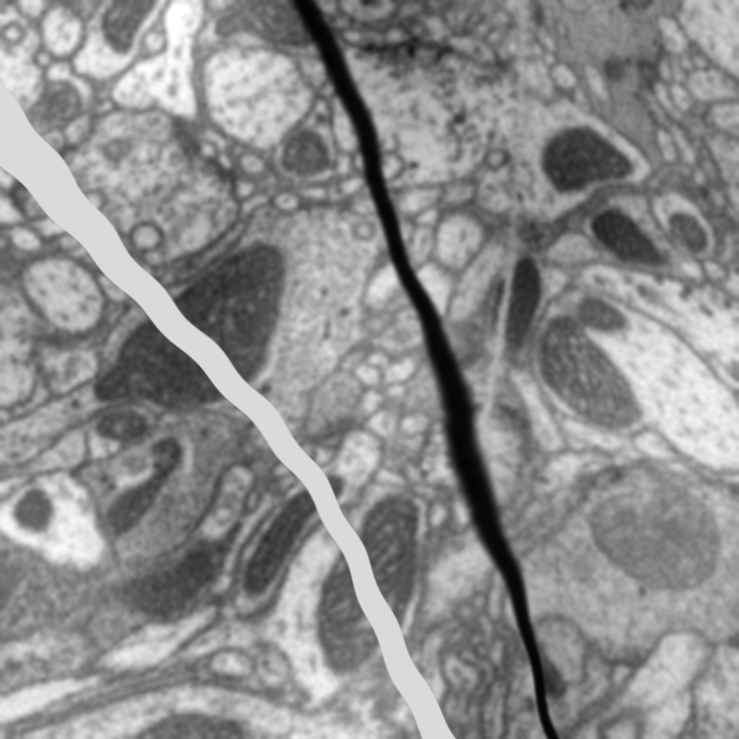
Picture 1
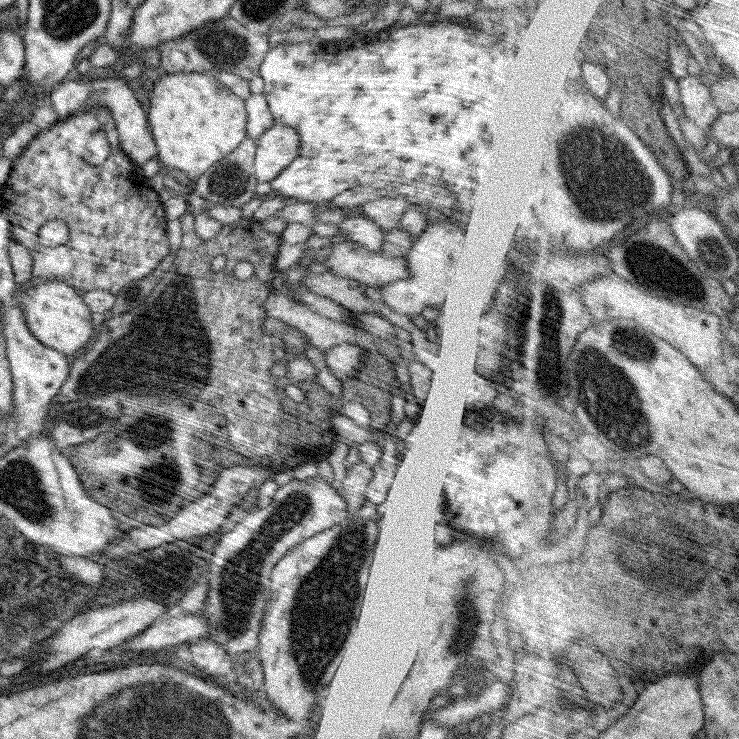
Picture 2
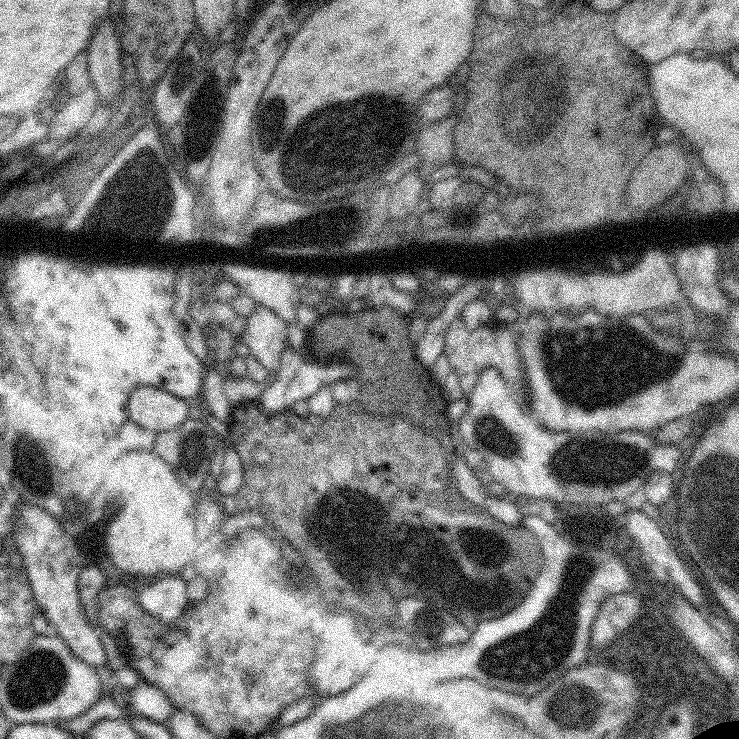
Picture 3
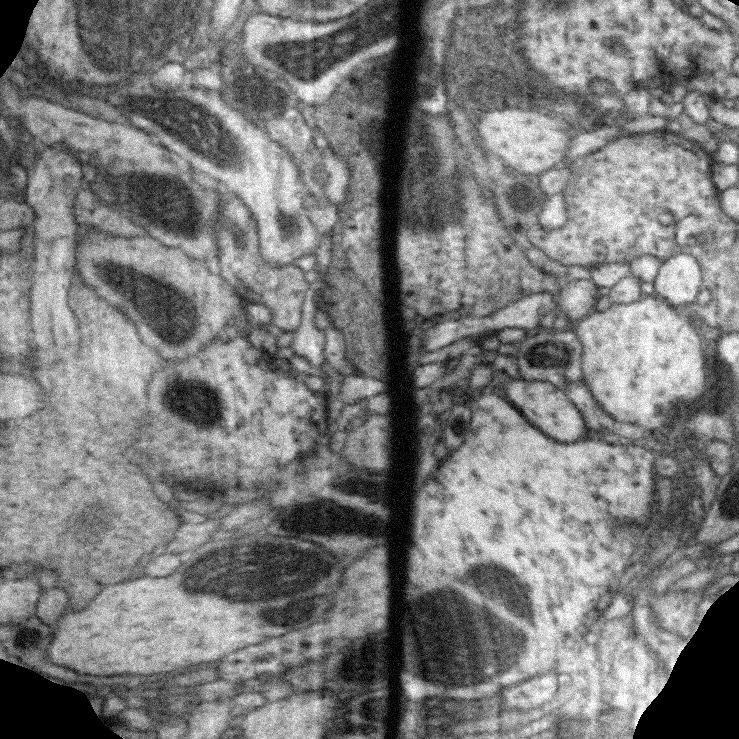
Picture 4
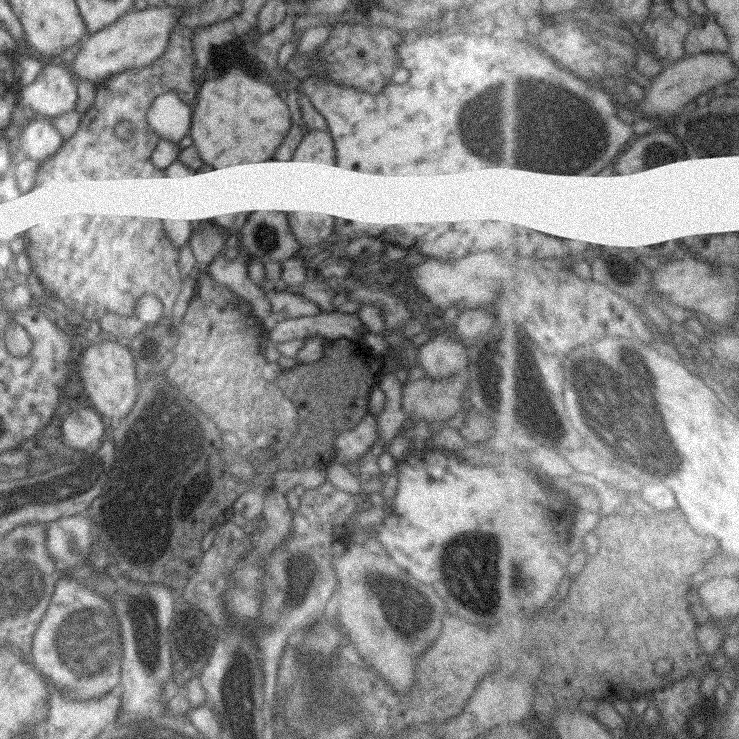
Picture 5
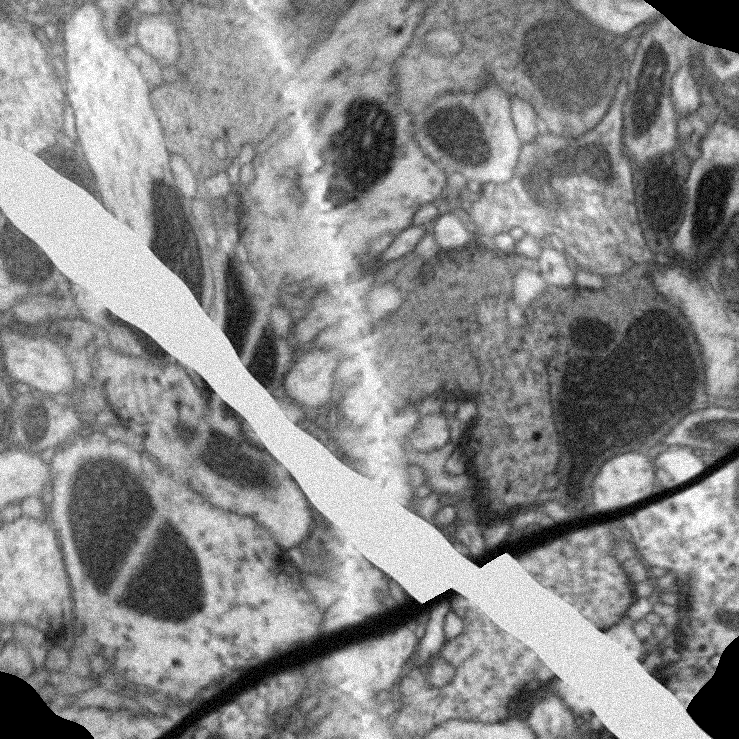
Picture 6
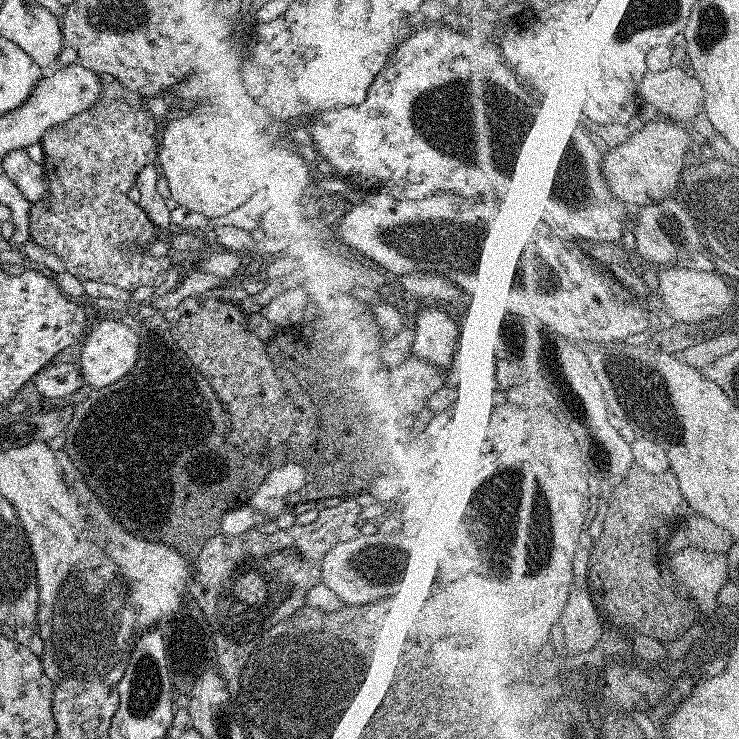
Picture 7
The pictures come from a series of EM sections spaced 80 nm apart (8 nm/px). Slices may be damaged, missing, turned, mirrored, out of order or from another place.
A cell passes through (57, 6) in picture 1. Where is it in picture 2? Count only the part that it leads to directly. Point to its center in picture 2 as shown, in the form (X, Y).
(3, 52)

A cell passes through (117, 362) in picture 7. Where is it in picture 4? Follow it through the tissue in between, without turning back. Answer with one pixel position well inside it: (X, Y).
(530, 140)

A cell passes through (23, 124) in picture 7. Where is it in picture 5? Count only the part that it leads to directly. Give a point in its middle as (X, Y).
(134, 41)

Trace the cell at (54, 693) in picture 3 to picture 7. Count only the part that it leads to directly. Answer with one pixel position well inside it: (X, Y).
(24, 22)

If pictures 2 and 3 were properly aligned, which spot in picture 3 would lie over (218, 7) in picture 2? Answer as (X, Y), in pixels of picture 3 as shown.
(39, 516)

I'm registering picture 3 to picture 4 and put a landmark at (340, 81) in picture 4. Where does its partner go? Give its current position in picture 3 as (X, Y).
(544, 565)

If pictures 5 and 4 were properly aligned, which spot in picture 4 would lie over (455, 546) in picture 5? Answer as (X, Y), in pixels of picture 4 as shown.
(223, 400)

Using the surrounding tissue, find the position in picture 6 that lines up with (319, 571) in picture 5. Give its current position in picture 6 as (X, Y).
(518, 171)

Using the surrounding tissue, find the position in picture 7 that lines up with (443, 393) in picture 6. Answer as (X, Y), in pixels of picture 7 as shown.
(307, 338)

